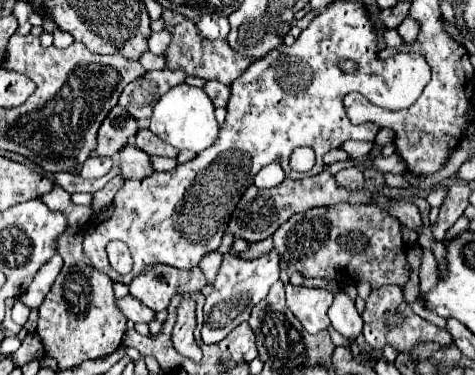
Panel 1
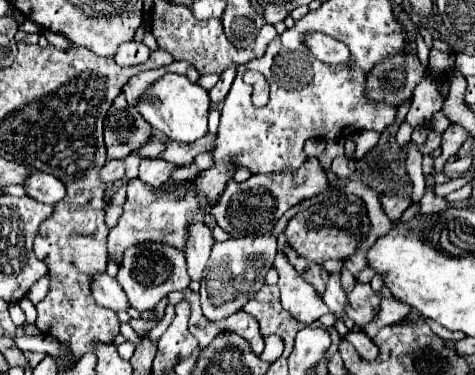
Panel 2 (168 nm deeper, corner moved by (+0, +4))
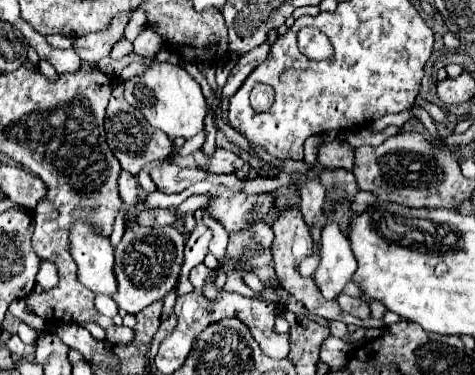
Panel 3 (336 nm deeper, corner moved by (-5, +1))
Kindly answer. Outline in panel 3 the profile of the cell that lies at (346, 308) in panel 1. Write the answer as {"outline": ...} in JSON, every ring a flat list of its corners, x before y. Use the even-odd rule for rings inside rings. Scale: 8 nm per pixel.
{"outline":[[329,222,323,228,319,254,321,264,315,272,315,282,327,300,335,300,345,284,351,282,351,276,357,268,357,260,351,252,349,240,341,234,337,222]]}

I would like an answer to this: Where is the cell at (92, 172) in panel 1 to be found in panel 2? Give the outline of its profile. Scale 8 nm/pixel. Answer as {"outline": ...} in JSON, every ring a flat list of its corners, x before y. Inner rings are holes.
{"outline":[[110,159,110,161,102,167,100,177,102,177,108,185,112,185,112,183,118,181,118,179,122,179,122,177,124,177,124,161,114,161,114,159]]}

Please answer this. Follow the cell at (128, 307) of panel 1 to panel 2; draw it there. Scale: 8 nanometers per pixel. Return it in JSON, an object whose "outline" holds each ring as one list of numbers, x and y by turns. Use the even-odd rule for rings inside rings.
{"outline":[[98,273,92,277,92,295,94,295,94,301,102,303,102,307,106,309,112,309,112,311,130,309,126,295,122,293,122,287,108,273]]}

